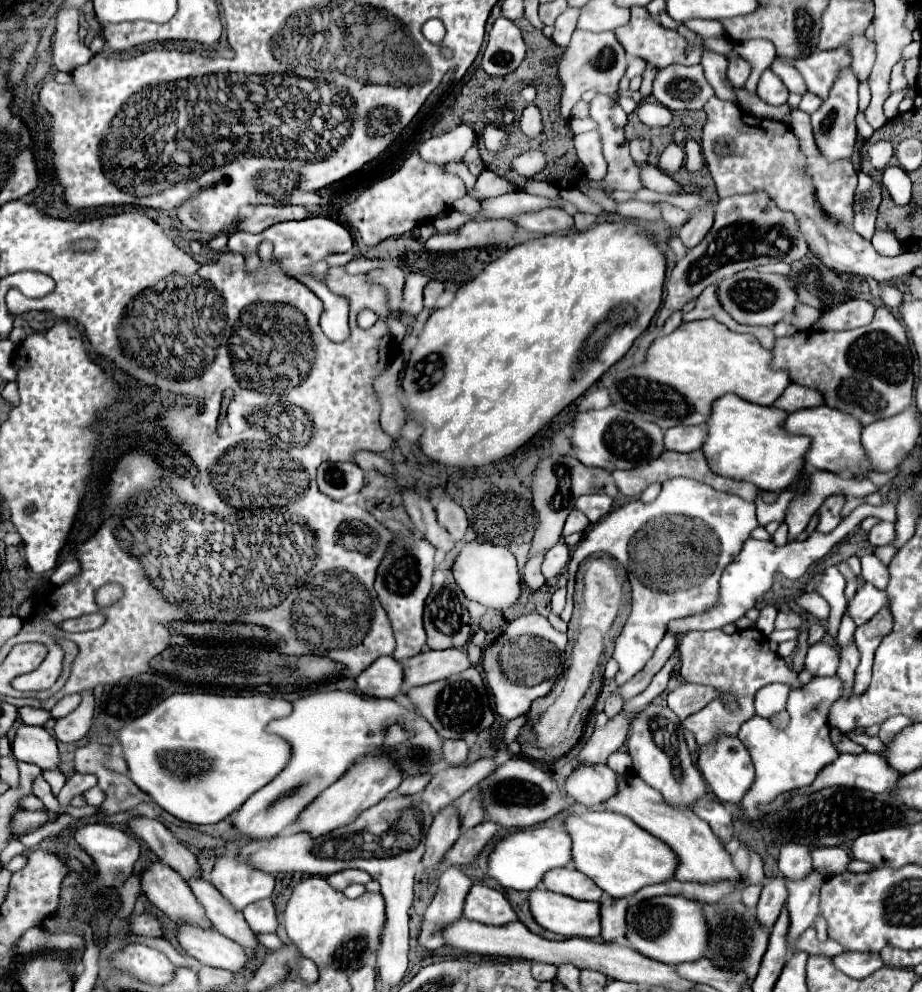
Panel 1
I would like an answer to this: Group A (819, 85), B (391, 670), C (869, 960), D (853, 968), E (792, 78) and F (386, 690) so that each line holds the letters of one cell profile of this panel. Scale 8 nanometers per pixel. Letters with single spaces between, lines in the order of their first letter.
A
B F
C D
E

